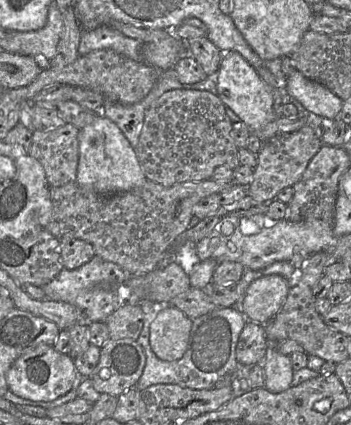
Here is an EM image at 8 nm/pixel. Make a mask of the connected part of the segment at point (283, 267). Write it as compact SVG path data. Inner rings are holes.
M277 261L259 270L246 269L238 284L238 299L234 307L216 308L213 311L192 320L192 328L188 348L177 361L163 361L159 359L150 346L150 325L160 309L160 304L140 298L138 304L143 312L144 321L142 331L137 342L142 346L146 363L135 389L142 390L155 384L177 384L183 388L210 389L213 388L220 377L233 371L238 366L236 360L236 346L239 336L247 322L251 322L243 315L243 300L249 285L267 275L278 274L287 279L290 288L298 285L301 280L301 269L296 268L290 261Z

